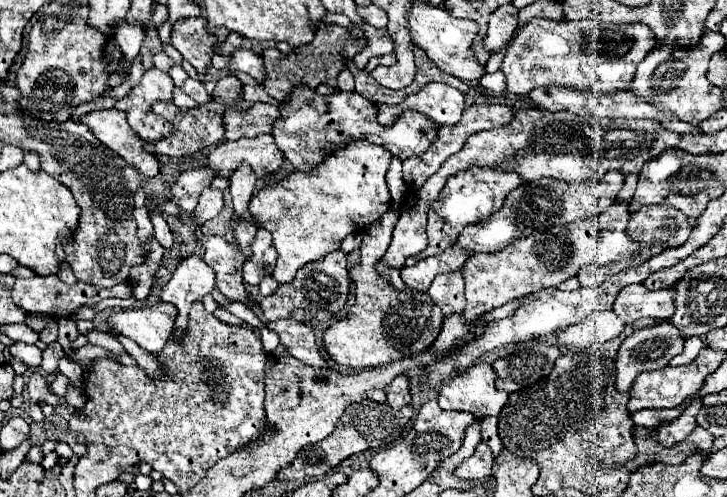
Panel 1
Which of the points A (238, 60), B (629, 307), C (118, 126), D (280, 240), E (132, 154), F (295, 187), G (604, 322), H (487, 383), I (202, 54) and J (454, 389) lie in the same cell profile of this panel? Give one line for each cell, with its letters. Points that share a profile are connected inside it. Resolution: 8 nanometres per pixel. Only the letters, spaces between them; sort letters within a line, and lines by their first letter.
A
B
C E
D F
G
H J
I

